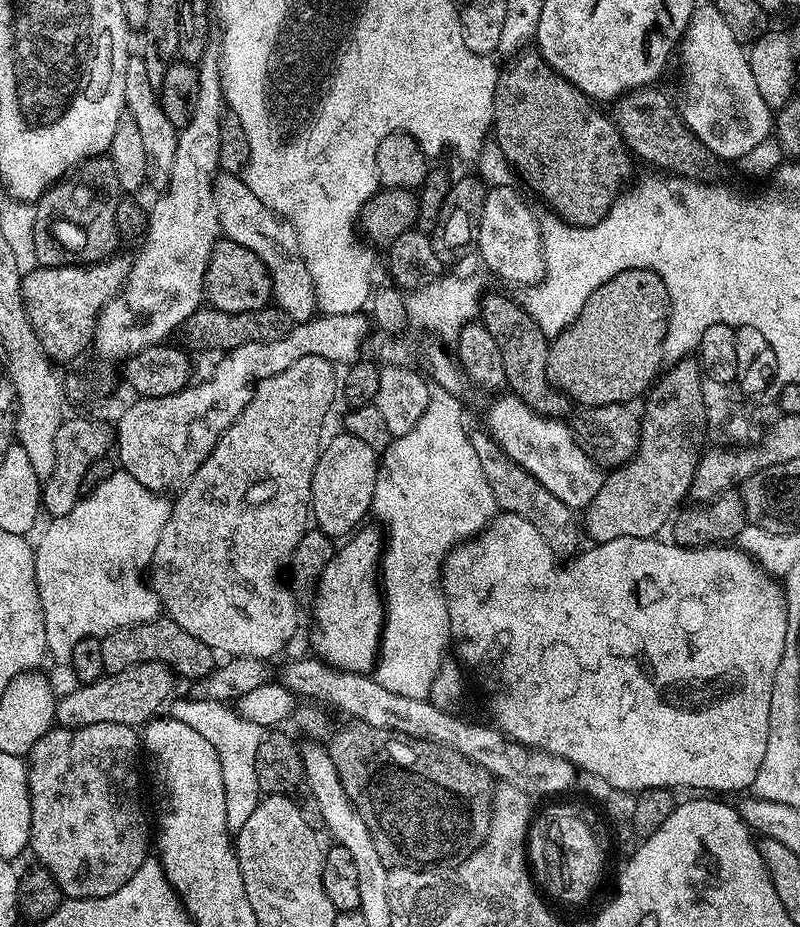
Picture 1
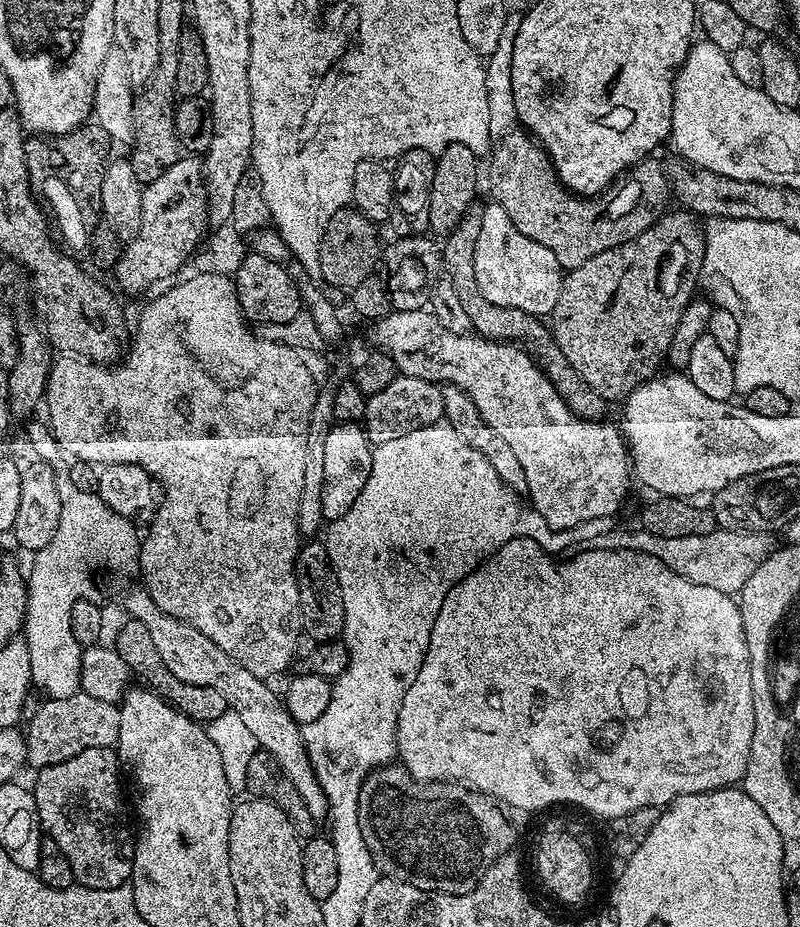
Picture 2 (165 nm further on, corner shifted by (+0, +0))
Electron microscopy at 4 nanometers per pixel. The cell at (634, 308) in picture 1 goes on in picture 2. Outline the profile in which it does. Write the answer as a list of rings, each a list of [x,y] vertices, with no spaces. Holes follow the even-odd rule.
[[[687,210],[672,211],[665,211],[664,215],[655,224],[650,225],[642,234],[638,234],[638,238],[634,238],[617,248],[602,250],[602,254],[590,258],[590,262],[582,262],[582,266],[571,269],[560,281],[558,302],[554,302],[554,310],[550,317],[552,337],[556,339],[558,350],[562,350],[562,354],[566,354],[566,362],[570,366],[574,366],[574,370],[581,380],[592,391],[600,395],[601,401],[623,401],[639,384],[644,384],[647,380],[651,380],[653,376],[661,371],[660,363],[663,365],[667,361],[670,342],[674,338],[674,330],[678,330],[678,322],[682,318],[682,310],[686,310],[686,306],[693,300],[695,292],[692,291],[697,291],[700,283],[700,271],[704,268],[704,229],[701,221],[695,212]]]

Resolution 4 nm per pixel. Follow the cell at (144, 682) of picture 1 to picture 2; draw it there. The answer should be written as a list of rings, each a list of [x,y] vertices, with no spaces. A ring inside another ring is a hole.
[[[79,691],[70,698],[45,699],[43,703],[26,727],[27,763],[33,764],[33,769],[66,762],[82,750],[113,747],[120,737],[120,709],[113,702],[102,702],[102,698],[90,698],[90,694]]]

